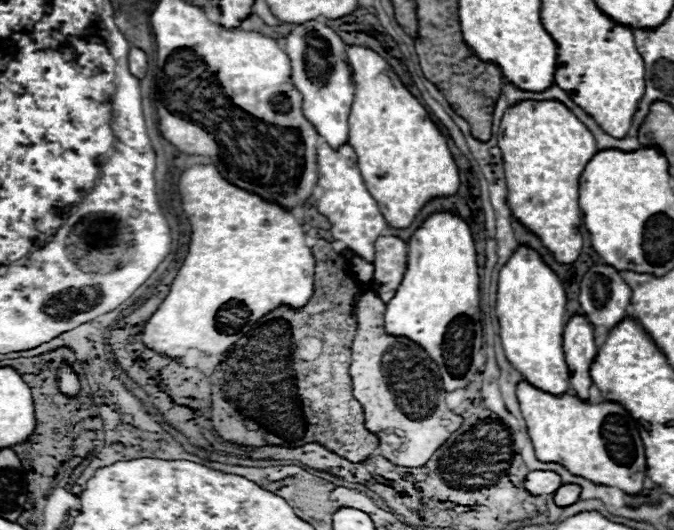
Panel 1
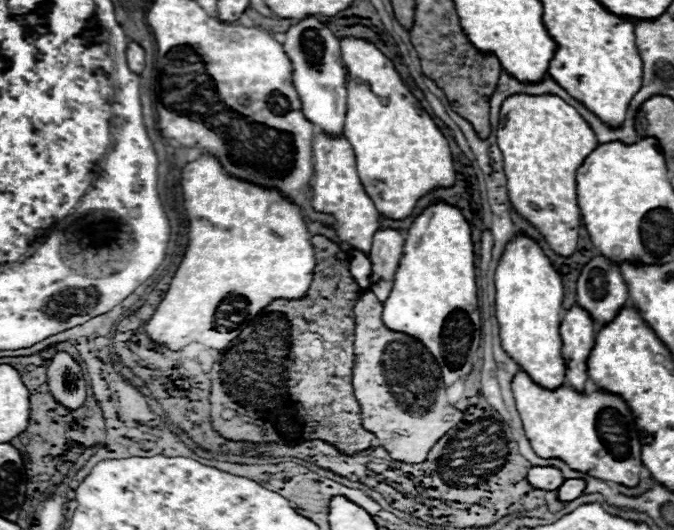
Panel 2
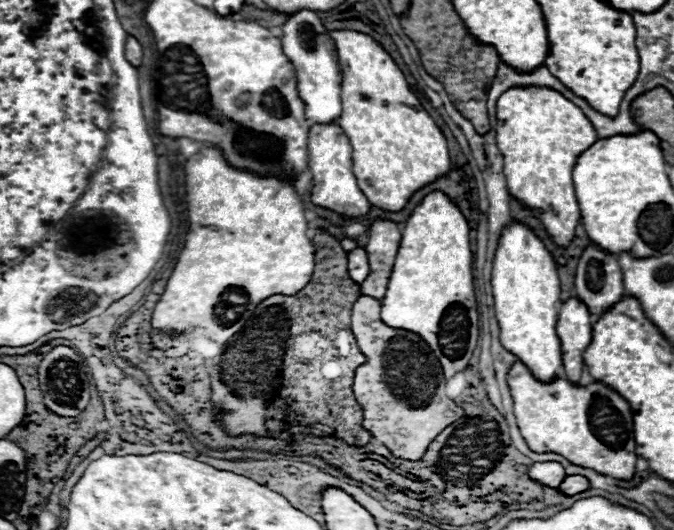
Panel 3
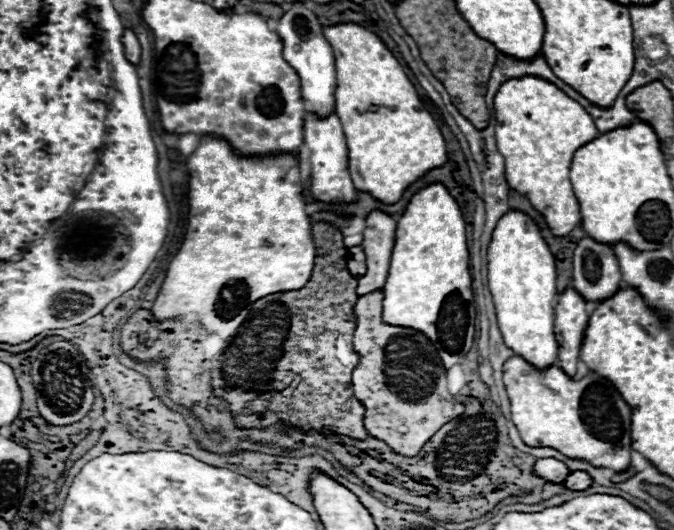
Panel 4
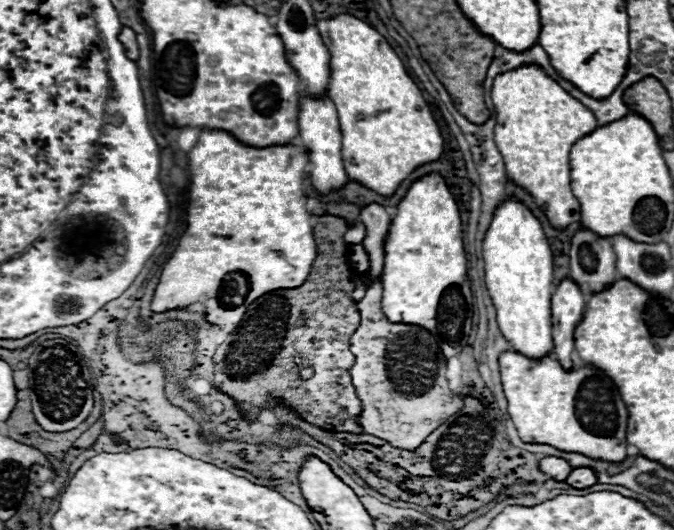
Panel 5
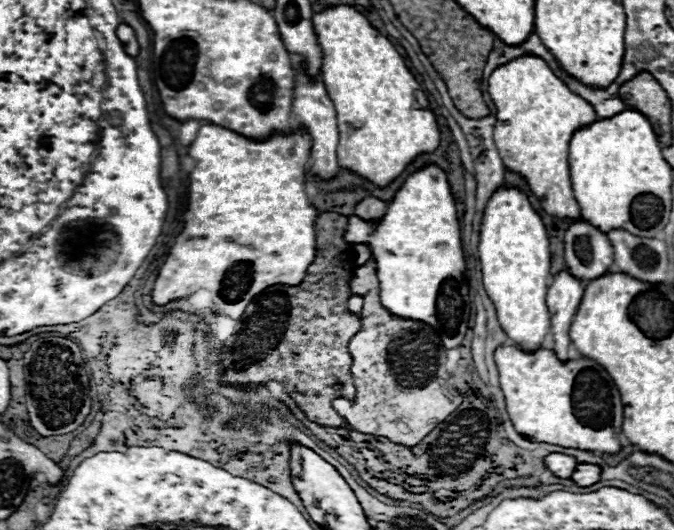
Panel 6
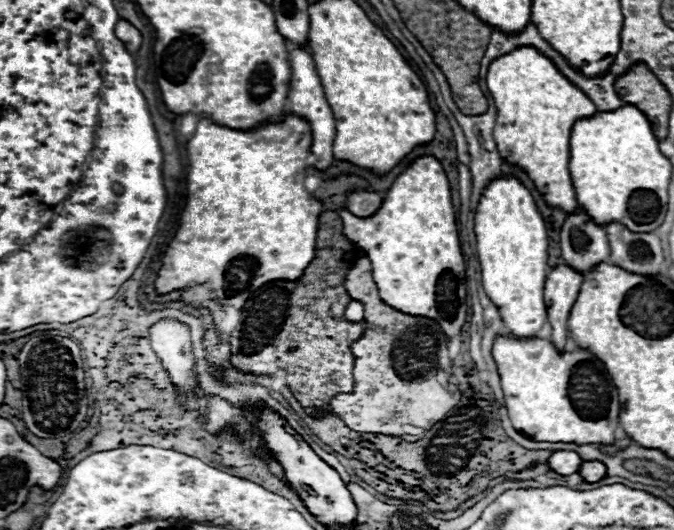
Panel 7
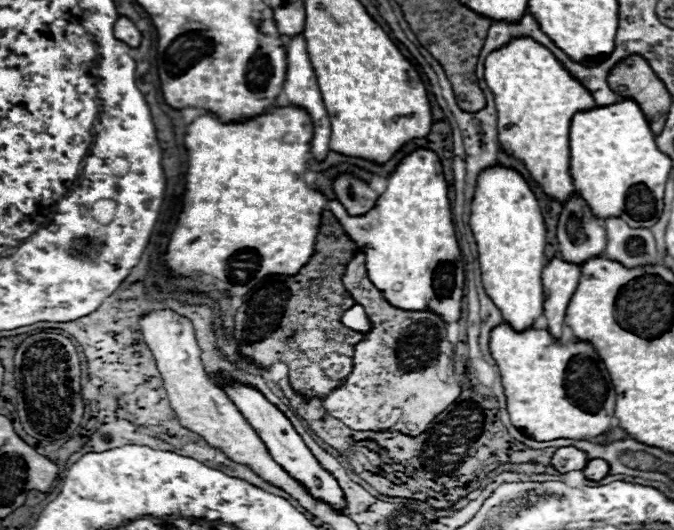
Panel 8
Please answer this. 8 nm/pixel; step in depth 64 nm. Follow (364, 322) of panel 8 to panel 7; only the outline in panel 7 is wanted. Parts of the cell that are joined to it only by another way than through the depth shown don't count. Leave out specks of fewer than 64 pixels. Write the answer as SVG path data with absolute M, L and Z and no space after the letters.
M352 300L352 306L348 306L344 318L352 324L362 324L364 322L364 308L362 308L362 302L358 300Z

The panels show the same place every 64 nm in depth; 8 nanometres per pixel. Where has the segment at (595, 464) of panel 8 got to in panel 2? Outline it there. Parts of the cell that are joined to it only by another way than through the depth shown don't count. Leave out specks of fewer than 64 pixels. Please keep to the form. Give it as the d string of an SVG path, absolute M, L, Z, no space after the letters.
M580 478L564 480L564 484L558 488L558 498L560 500L574 500L584 492L584 488L586 488L586 482Z

